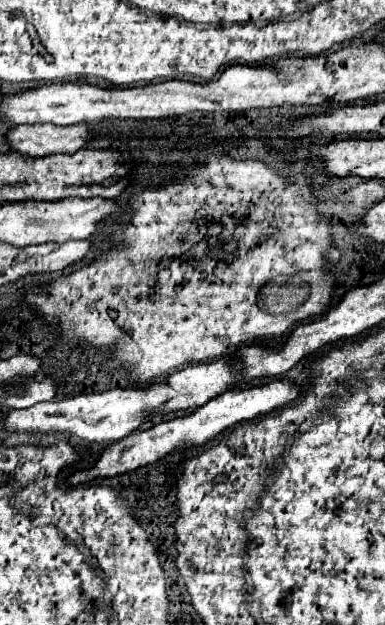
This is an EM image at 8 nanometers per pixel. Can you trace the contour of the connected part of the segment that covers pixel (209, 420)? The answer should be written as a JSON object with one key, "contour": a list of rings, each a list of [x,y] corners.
{"contour":[[[275,380],[271,384],[265,384],[265,386],[257,386],[257,388],[249,388],[249,390],[233,390],[233,392],[225,392],[213,400],[209,400],[209,404],[197,408],[191,416],[185,416],[185,418],[175,418],[171,422],[161,422],[145,432],[137,430],[133,434],[129,434],[127,438],[123,440],[117,440],[117,442],[111,442],[101,458],[95,462],[93,468],[89,470],[79,470],[75,474],[69,476],[69,484],[83,484],[87,480],[93,480],[93,478],[107,478],[107,476],[119,476],[119,474],[125,474],[125,472],[131,472],[139,466],[145,466],[145,464],[151,464],[159,458],[163,458],[165,454],[173,452],[175,448],[181,448],[181,446],[199,446],[199,444],[205,444],[207,440],[215,438],[217,434],[221,434],[223,430],[227,430],[229,426],[235,426],[239,422],[245,422],[245,420],[253,420],[257,416],[263,416],[263,414],[269,414],[273,410],[277,410],[279,406],[285,406],[293,400],[297,400],[299,396],[299,388],[297,384],[289,382],[289,380]]]}

